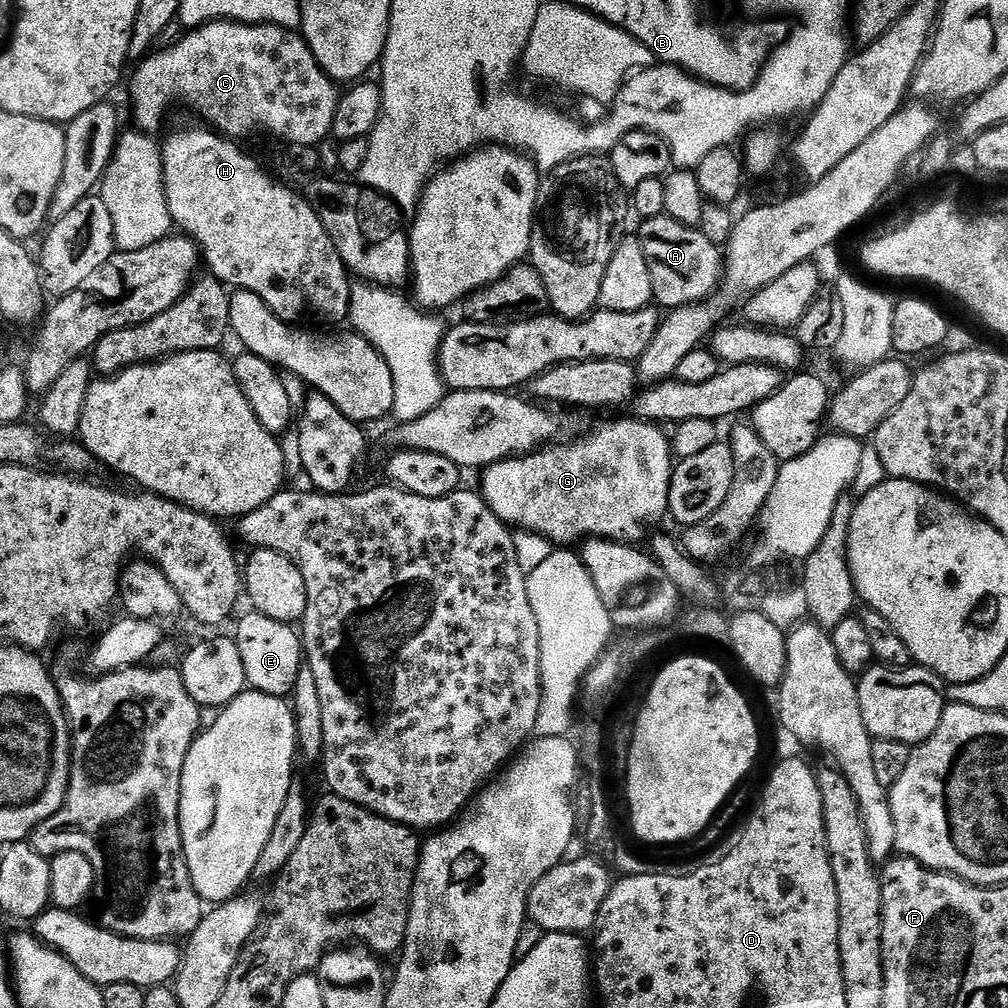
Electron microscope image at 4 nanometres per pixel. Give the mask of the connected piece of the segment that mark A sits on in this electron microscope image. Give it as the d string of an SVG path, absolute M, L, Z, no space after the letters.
M666 215L645 220L639 226L638 239L654 282L652 294L661 309L703 304L720 287L724 271L722 248L710 242L699 227L683 224Z

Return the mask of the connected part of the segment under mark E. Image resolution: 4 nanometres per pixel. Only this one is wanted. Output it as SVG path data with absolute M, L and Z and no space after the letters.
M248 610L238 620L235 621L237 624L234 639L238 654L242 654L242 666L246 666L247 687L262 694L291 697L298 682L298 674L306 664L301 633L293 625L266 618L266 614L255 610Z

